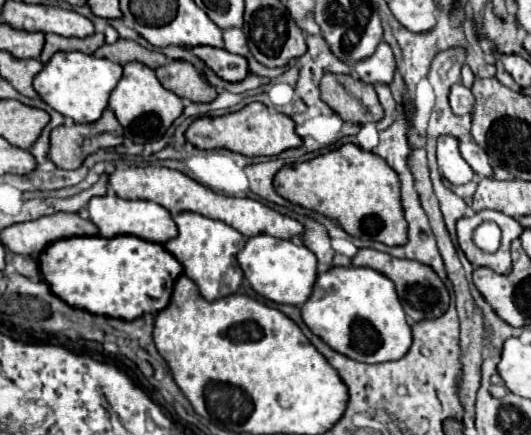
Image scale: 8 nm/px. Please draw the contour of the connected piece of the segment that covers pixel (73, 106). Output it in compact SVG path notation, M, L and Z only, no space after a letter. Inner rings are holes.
M56 52L52 60L34 78L34 90L40 98L74 122L96 122L108 108L108 98L122 78L122 66L106 58L82 52Z

